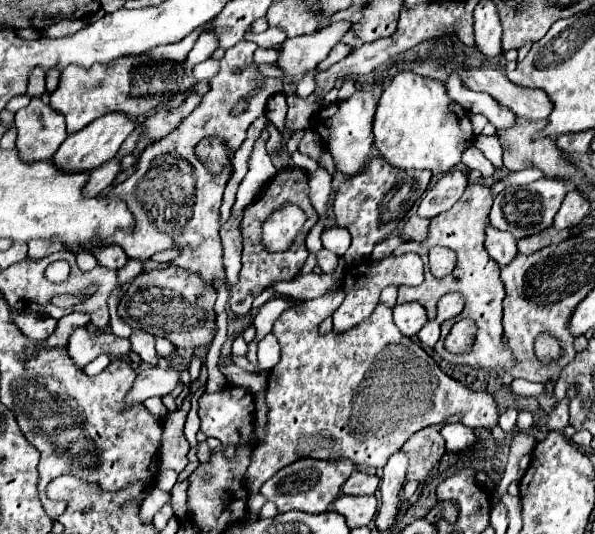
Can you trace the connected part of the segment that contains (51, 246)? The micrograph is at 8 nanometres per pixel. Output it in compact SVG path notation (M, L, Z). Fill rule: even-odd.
M28 241L27 246L27 255L30 259L34 259L34 261L38 261L38 259L50 255L50 253L56 253L56 251L64 249L60 245L60 241Z

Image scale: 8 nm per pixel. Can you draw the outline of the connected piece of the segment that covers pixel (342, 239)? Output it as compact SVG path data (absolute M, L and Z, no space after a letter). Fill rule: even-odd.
M340 225L326 227L322 231L322 245L326 249L330 249L332 253L336 253L338 257L342 257L348 251L348 247L350 247L350 233L348 233L348 229L344 229Z

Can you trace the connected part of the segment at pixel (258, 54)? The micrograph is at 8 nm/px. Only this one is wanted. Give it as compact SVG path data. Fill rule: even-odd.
M258 47L253 55L253 62L259 64L276 65L276 59L278 58L278 52L274 49L262 49Z

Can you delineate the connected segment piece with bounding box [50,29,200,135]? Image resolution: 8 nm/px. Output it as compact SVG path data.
M200 29L192 31L188 37L184 37L178 43L170 43L170 45L162 45L146 51L144 67L138 67L132 57L116 59L108 65L94 65L90 71L78 69L72 65L62 73L58 89L50 95L50 107L64 115L70 135L84 129L94 119L114 111L124 113L130 119L142 119L158 105L162 105L168 97L184 91L182 63L186 55L192 51L198 35L200 35Z

